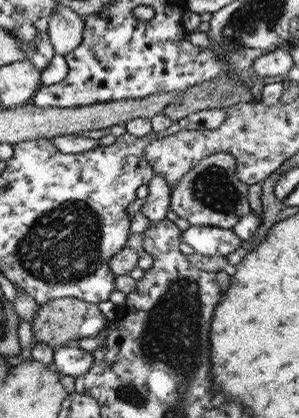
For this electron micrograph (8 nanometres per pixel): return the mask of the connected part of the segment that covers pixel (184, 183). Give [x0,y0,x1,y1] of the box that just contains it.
[169,152,249,229]

